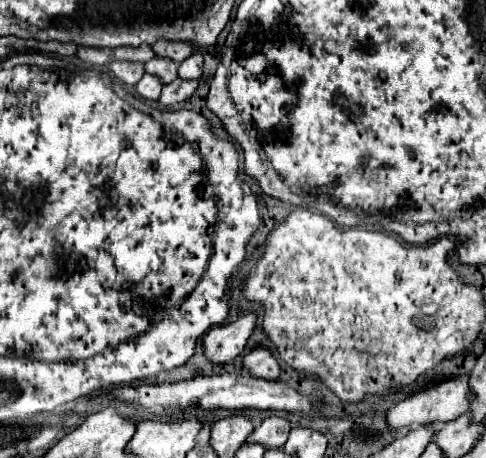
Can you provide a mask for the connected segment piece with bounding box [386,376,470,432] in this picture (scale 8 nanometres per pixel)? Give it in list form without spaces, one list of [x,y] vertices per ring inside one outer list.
[[[468,376],[456,378],[456,380],[448,380],[448,382],[440,382],[436,388],[428,388],[422,390],[420,394],[396,404],[388,414],[386,414],[386,424],[390,430],[396,432],[406,432],[410,430],[412,424],[420,424],[420,426],[428,426],[428,424],[444,424],[450,420],[456,420],[458,416],[462,416],[464,412],[468,412]]]

